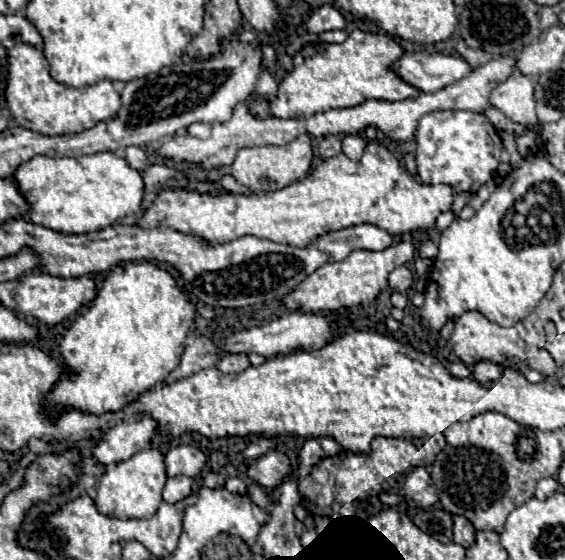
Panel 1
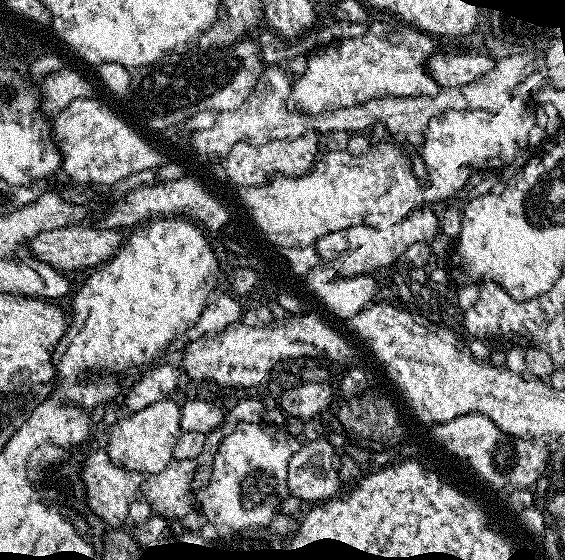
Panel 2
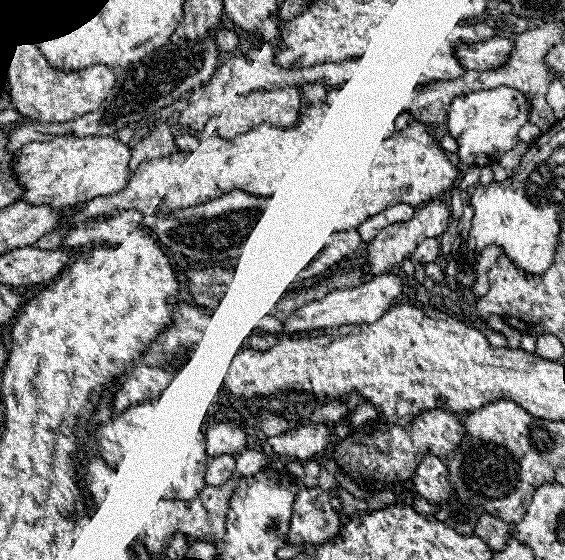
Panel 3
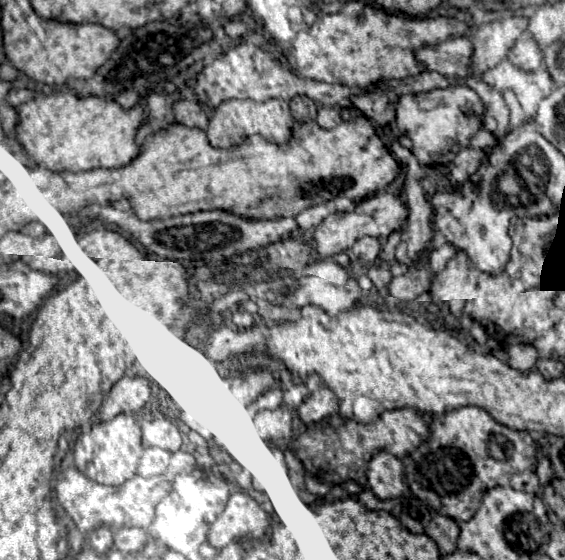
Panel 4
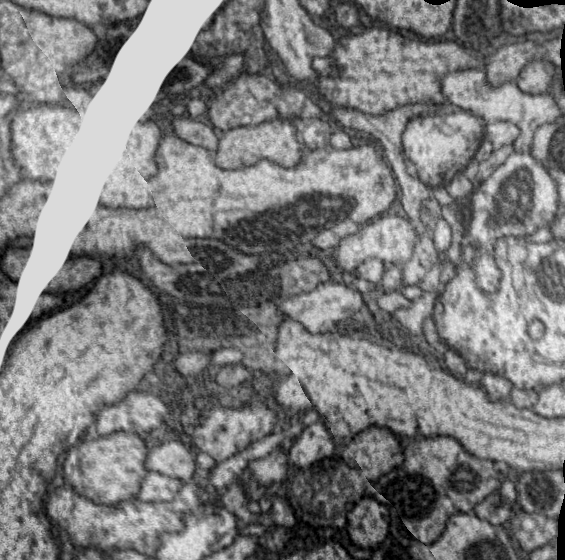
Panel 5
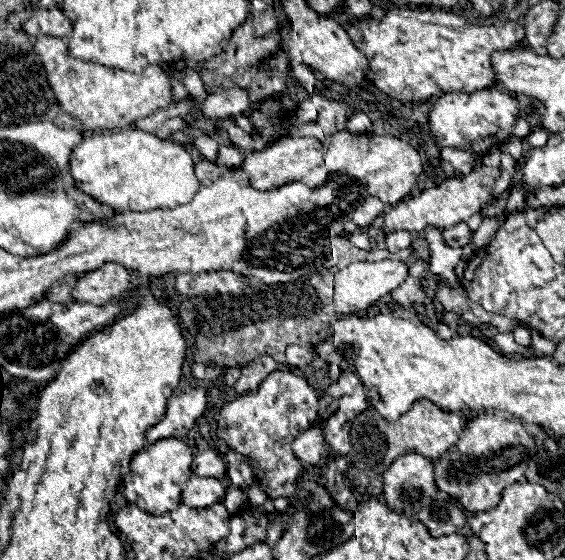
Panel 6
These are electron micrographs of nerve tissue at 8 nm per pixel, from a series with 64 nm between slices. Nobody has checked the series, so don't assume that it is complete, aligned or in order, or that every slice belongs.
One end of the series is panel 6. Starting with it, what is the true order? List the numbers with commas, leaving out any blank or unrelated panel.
6, 5, 4, 3, 2, 1

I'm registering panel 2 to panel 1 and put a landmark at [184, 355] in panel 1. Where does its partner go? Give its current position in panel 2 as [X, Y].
[209, 307]

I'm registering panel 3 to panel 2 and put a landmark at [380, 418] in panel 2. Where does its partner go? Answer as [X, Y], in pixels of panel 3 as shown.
[373, 459]

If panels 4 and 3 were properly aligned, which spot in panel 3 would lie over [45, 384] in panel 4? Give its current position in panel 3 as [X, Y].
[44, 373]

